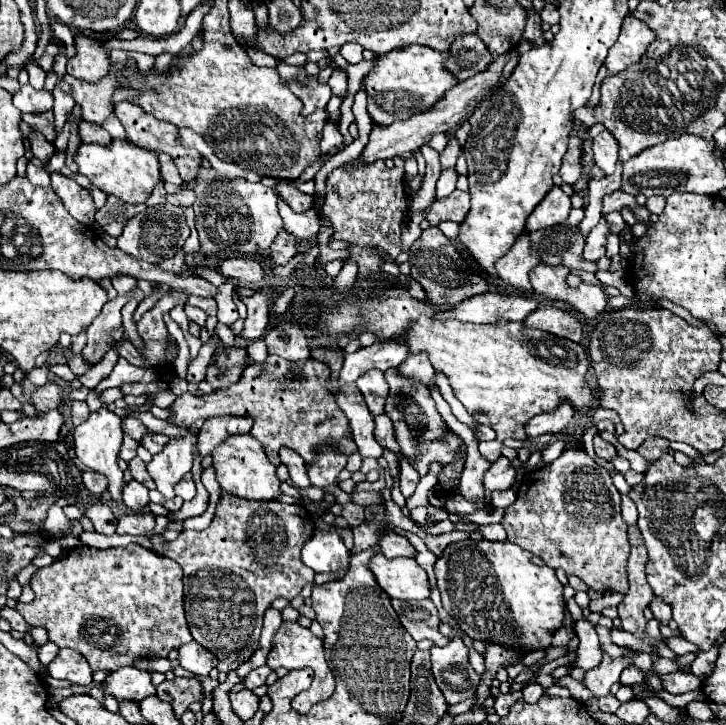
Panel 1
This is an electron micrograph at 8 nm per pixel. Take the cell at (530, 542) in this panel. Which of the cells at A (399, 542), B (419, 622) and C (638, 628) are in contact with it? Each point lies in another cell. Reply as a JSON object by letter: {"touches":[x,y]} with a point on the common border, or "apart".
{"A":"apart","B":"apart","C":{"touches":[626,559]}}

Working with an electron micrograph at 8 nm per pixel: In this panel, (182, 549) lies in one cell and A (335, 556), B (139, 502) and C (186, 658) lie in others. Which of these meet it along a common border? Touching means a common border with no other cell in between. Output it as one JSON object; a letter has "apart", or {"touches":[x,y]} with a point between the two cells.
{"A":{"touches":[302,549]},"B":"apart","C":{"touches":[207,649]}}

